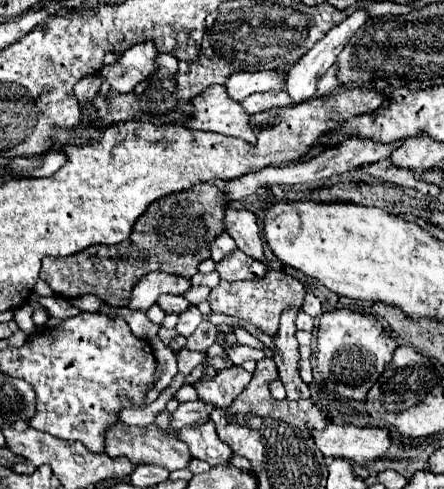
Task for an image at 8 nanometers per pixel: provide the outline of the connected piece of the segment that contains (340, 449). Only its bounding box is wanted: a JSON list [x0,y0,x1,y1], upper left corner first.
[310,425,390,465]

